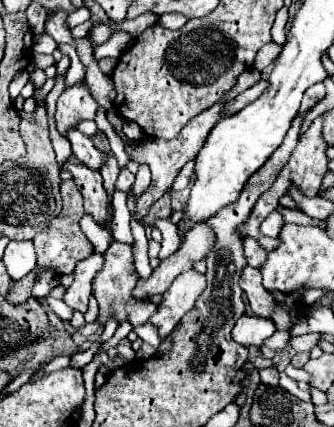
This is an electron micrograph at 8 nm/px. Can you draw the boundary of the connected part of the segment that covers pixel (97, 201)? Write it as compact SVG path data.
M75 157L67 161L67 171L73 175L75 185L79 187L83 201L85 201L85 213L93 215L93 219L99 223L107 219L111 223L111 217L107 217L107 193L103 189L103 179L99 171L93 171L79 163Z

